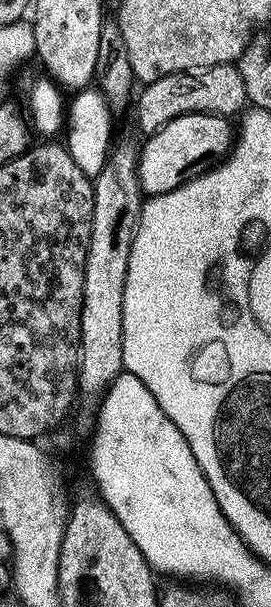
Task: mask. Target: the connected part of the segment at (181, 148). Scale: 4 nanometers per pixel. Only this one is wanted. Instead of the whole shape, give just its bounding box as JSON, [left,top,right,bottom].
[137,114,235,195]

